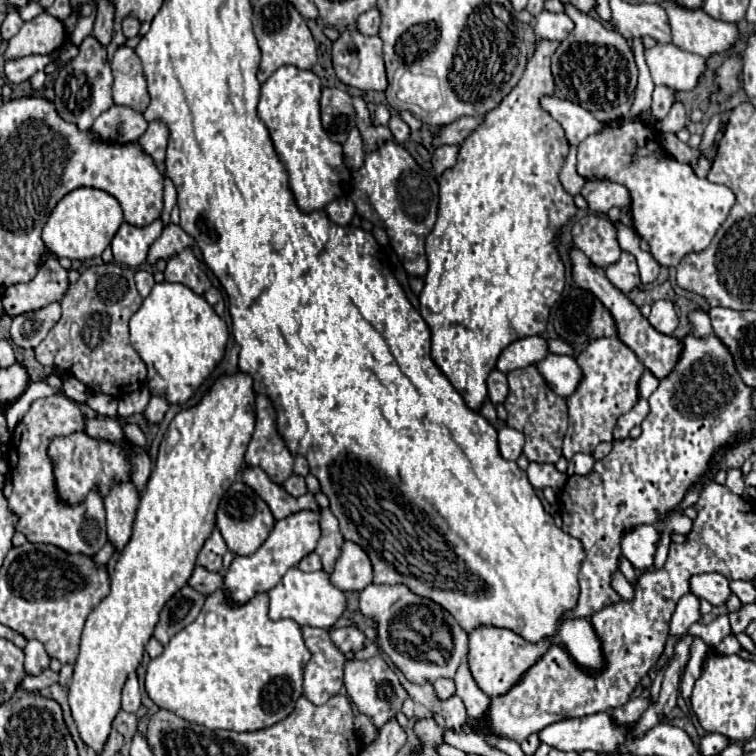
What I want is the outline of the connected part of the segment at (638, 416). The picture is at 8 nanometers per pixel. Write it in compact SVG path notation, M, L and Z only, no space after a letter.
M639 399L637 405L625 413L623 417L619 417L617 421L617 427L613 431L613 437L619 441L619 439L627 439L629 437L629 431L635 426L640 426L642 421L647 417L649 413L649 403L645 399Z

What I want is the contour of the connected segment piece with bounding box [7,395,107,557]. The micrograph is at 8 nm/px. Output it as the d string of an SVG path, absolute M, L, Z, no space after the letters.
M51 395L33 401L31 409L25 413L25 417L15 427L9 439L7 463L13 481L9 507L19 515L17 531L21 531L31 543L51 543L67 553L81 553L87 557L95 557L99 549L107 543L103 499L95 491L91 491L91 495L87 495L85 503L81 505L61 503L55 493L53 465L51 459L47 457L47 445L51 437L71 435L75 431L83 431L83 413L73 401L69 401L63 395Z

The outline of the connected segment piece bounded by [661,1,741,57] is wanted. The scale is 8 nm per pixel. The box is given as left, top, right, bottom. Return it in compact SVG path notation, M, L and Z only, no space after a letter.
M671 1L661 3L667 9L673 45L701 55L711 57L715 53L729 51L739 39L739 27L735 23L723 23L711 19L705 11L685 9Z

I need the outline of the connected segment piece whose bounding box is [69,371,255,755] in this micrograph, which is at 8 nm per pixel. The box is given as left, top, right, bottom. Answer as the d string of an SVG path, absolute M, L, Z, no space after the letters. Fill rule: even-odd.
M225 373L221 375L207 393L199 399L197 405L183 409L177 413L169 425L167 437L159 447L159 455L147 483L145 493L141 495L137 519L133 525L133 535L127 547L121 551L119 561L115 565L115 573L111 573L111 591L109 595L91 611L87 617L83 635L81 635L81 651L75 661L73 683L69 685L69 705L79 727L79 735L89 749L97 755L101 753L107 735L111 731L111 721L121 709L121 689L129 673L137 669L143 659L145 645L153 637L153 629L159 621L159 613L163 605L179 591L191 571L195 569L197 553L201 551L205 539L215 529L215 511L223 493L235 481L239 469L243 467L243 455L249 445L249 439L255 429L255 391L253 379L247 373ZM179 431L179 441L171 445L167 451L169 433Z

